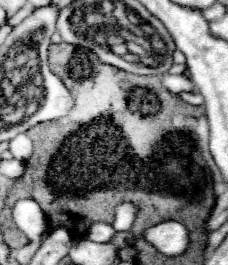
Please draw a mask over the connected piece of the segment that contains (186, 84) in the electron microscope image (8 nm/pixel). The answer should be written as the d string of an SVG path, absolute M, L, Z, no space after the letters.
M166 74L164 78L162 78L162 84L170 90L170 92L174 92L174 94L180 94L180 92L198 92L196 90L196 84L188 78L188 76L184 76L184 74Z

